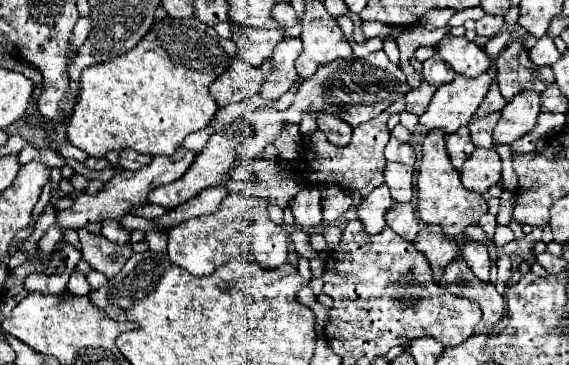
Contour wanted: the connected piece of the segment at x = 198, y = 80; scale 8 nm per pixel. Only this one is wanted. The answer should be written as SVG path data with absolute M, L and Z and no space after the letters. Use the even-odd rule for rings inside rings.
M197 18L157 20L153 30L149 30L133 50L127 50L109 62L93 64L81 72L81 94L73 108L73 116L67 122L69 142L95 158L123 148L133 148L135 152L149 156L173 156L185 136L205 128L215 116L217 102L213 102L213 96L209 94L209 84L227 70L235 54L237 50L231 40L217 36L211 26L205 26Z

